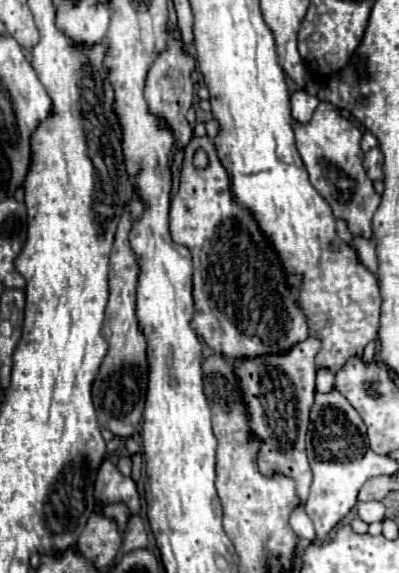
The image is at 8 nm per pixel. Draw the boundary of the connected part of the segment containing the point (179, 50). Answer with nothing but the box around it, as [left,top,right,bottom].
[144,35,196,149]

